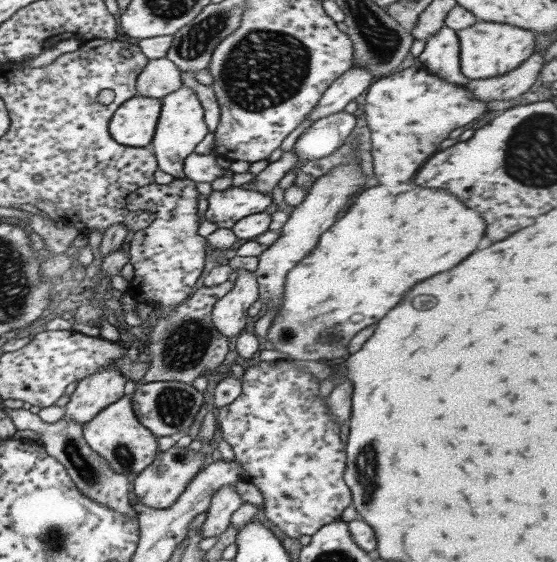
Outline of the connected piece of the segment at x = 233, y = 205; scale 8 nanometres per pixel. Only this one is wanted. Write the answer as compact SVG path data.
M231 186L223 191L213 190L205 219L217 224L219 231L230 231L234 223L253 213L264 212L274 204L271 194L263 194L253 187Z

